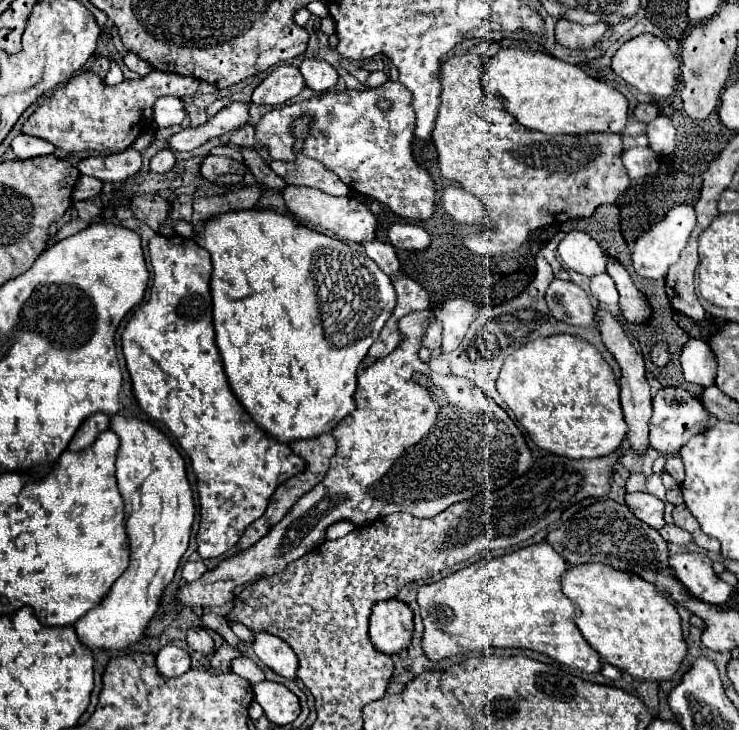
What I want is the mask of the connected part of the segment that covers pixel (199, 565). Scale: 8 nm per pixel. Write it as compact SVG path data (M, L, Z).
M196 561L196 563L186 563L184 569L182 569L182 579L186 583L192 583L192 581L198 581L200 577L207 571L206 565L202 561Z

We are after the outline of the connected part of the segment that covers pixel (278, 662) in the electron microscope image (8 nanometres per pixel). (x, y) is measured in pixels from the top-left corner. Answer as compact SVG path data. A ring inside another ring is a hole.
M258 631L254 635L252 647L260 661L266 663L272 671L286 679L296 677L296 655L282 639L270 635L268 631Z

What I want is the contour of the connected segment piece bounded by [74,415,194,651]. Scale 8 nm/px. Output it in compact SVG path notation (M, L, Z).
M114 415L110 429L120 437L116 459L118 489L124 499L124 527L130 547L130 565L112 585L112 591L74 629L88 651L122 651L140 643L162 605L164 587L170 585L188 549L194 521L194 499L186 479L186 467L172 443L148 421Z

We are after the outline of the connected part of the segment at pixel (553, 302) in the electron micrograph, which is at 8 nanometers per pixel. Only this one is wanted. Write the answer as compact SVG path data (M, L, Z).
M554 279L546 291L546 303L556 315L568 325L592 325L594 323L594 309L590 297L572 281Z

